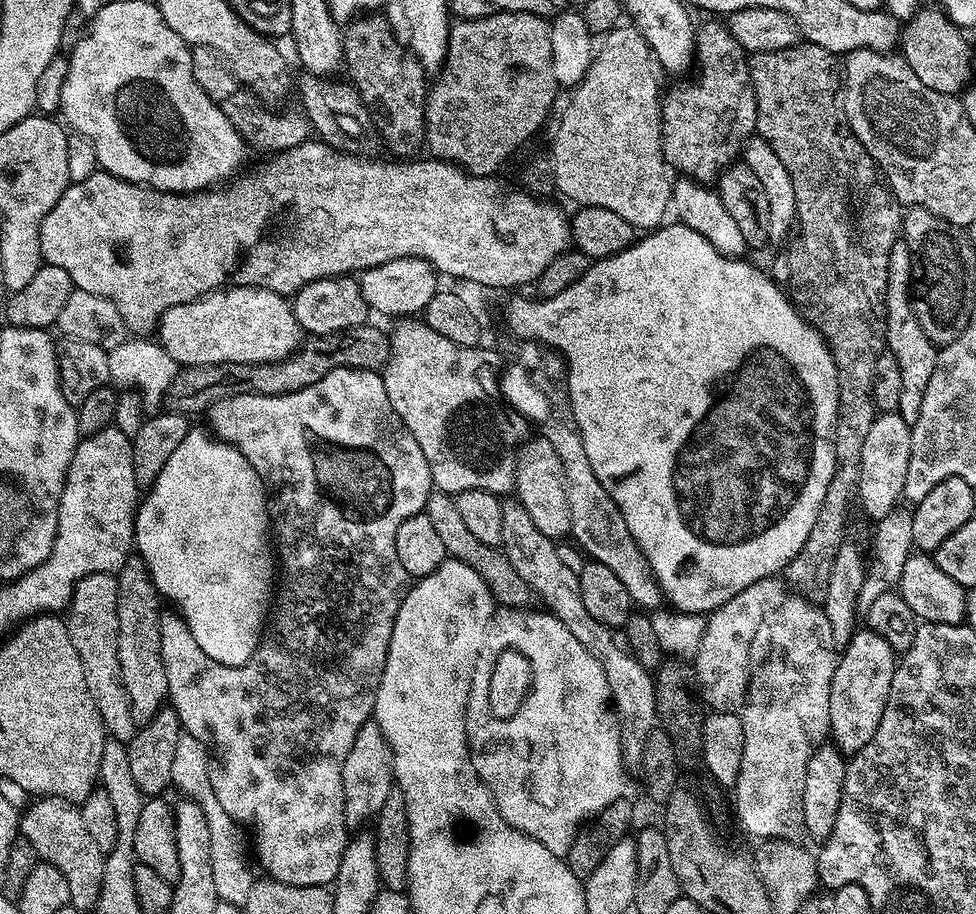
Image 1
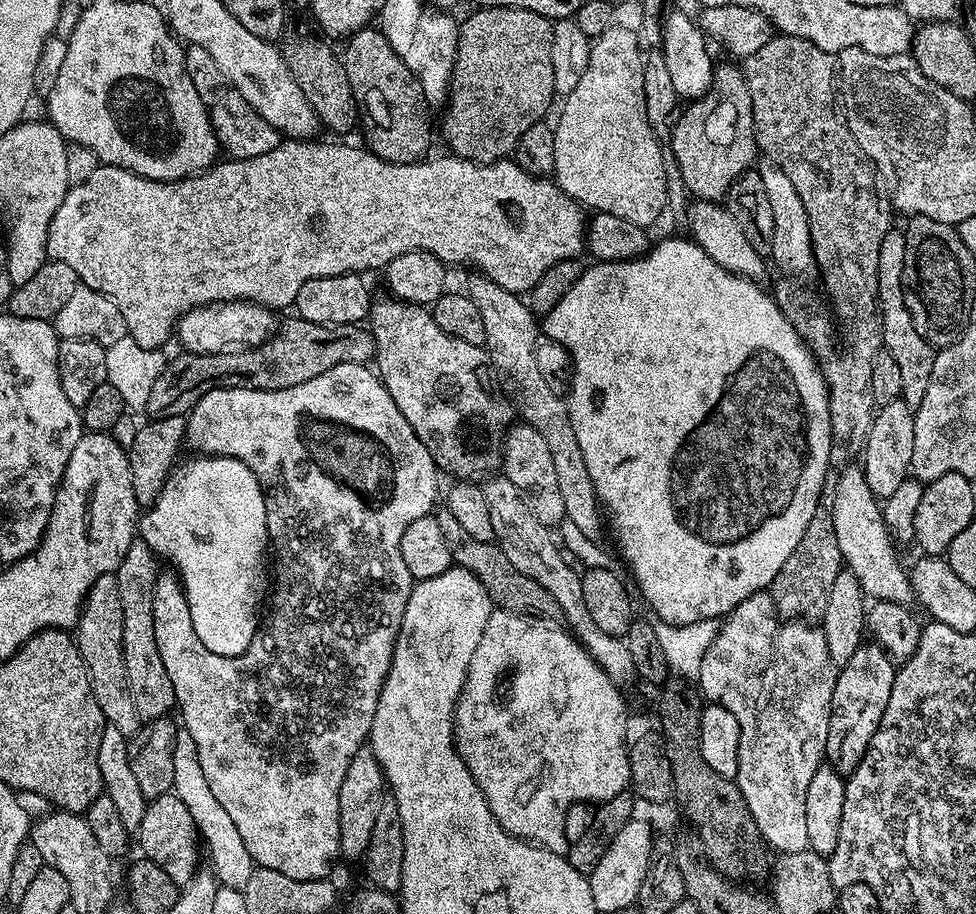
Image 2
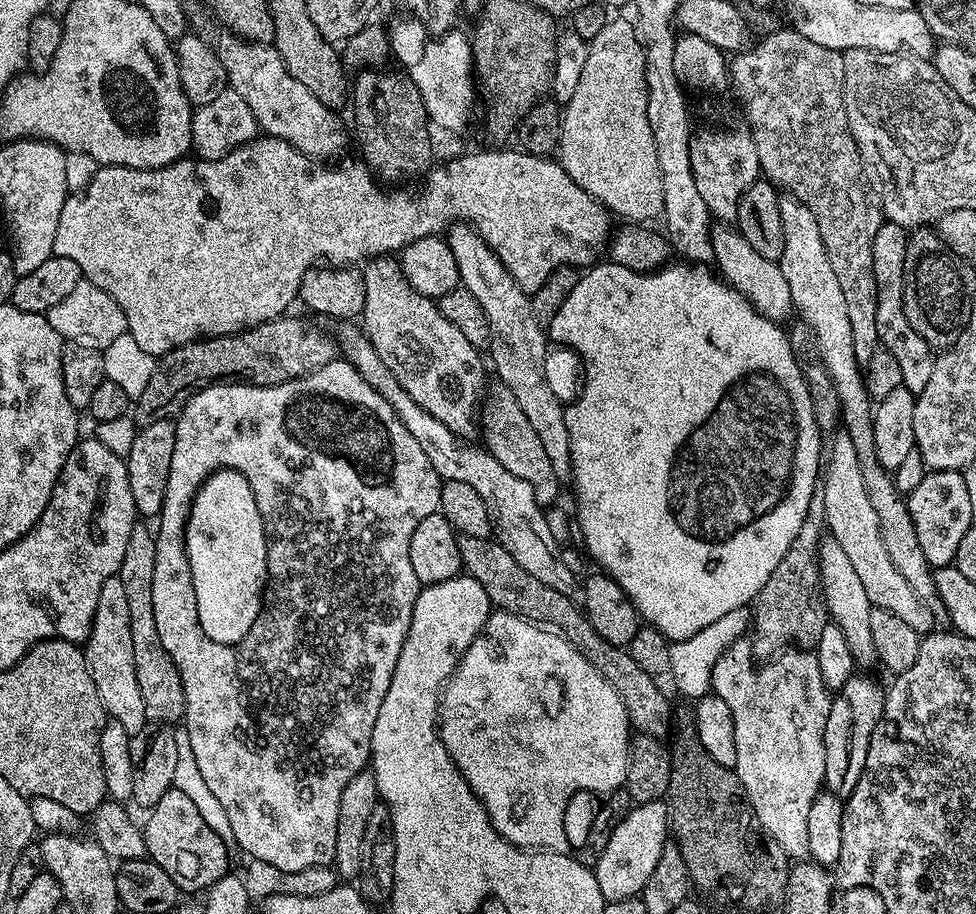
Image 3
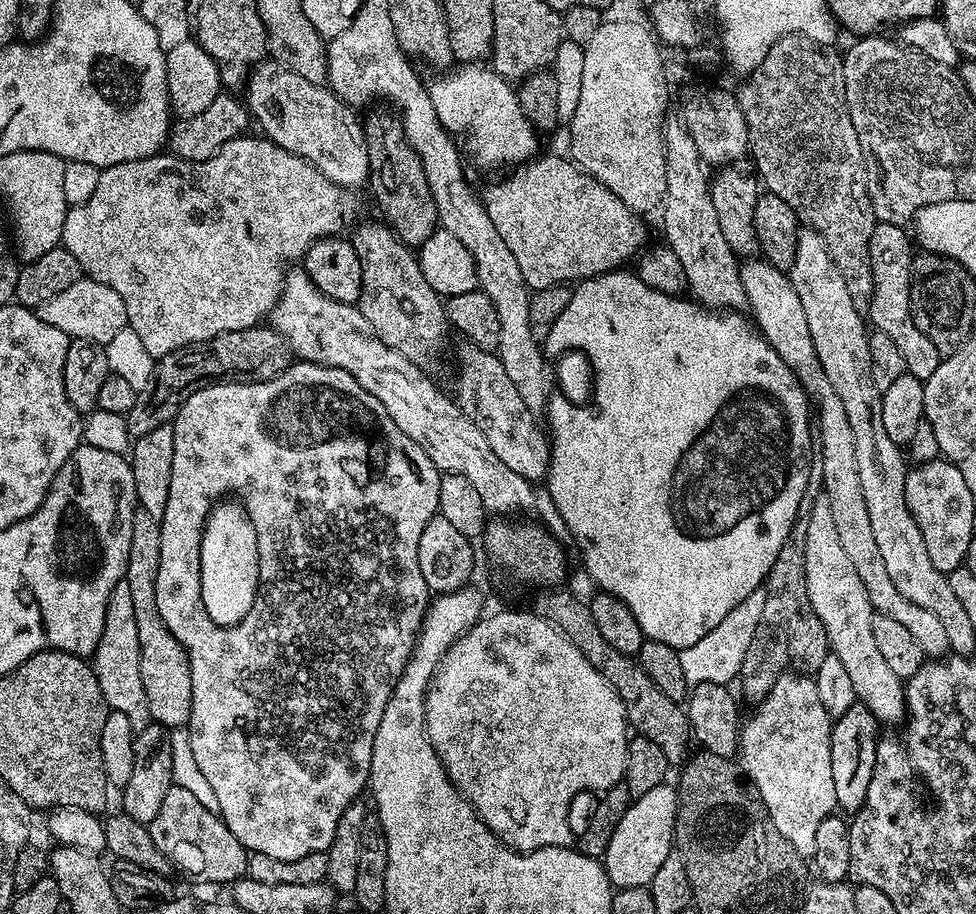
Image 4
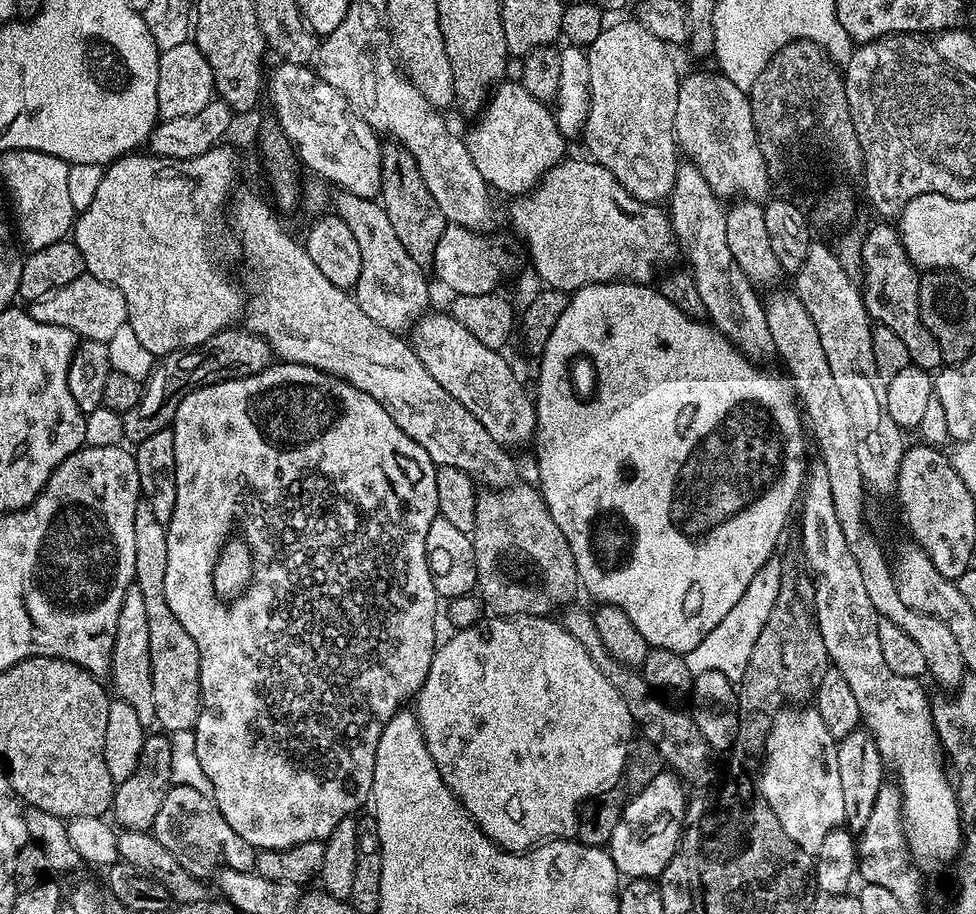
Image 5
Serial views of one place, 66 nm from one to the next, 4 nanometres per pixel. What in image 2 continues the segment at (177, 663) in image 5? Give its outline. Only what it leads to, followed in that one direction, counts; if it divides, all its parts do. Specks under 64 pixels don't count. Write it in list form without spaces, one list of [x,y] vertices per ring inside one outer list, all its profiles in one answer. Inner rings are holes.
[[[139,538],[130,542],[122,562],[114,573],[118,582],[118,594],[122,597],[122,654],[128,679],[128,693],[138,710],[141,721],[151,722],[169,715],[176,708],[174,686],[166,666],[162,666],[162,654],[158,654],[158,642],[154,638],[154,590],[158,575],[158,558],[150,546]]]

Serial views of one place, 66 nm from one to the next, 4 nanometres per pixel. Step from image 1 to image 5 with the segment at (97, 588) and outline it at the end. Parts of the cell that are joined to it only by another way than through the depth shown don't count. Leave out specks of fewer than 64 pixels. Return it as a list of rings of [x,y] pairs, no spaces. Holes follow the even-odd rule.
[[[134,582],[126,590],[122,598],[122,610],[118,610],[118,628],[114,634],[114,650],[112,651],[111,679],[116,679],[115,695],[125,700],[138,714],[138,722],[142,722],[145,730],[156,724],[154,714],[154,686],[150,670],[150,626],[146,623],[146,606],[143,605],[142,590]]]

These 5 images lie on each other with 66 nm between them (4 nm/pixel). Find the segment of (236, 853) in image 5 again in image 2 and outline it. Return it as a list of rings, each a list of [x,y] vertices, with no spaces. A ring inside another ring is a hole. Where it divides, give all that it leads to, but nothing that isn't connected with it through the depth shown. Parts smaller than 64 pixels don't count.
[[[171,791],[148,801],[142,814],[138,835],[140,848],[144,851],[141,852],[143,859],[162,866],[162,870],[166,870],[166,874],[170,874],[170,878],[174,878],[178,886],[191,882],[198,871],[196,863],[199,862],[200,856],[202,860],[202,852],[198,847],[196,823],[194,818],[190,818],[190,810],[186,810],[186,802],[182,802],[182,798],[178,798],[176,793]]]

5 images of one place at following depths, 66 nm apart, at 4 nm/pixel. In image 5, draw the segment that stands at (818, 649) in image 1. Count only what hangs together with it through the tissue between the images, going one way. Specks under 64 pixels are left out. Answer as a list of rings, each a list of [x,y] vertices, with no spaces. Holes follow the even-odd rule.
[[[786,706],[783,707],[776,718],[770,722],[767,736],[764,738],[762,745],[762,753],[764,752],[764,769],[760,772],[760,784],[758,780],[758,791],[760,795],[766,798],[766,802],[770,802],[770,810],[774,810],[774,814],[778,814],[778,822],[782,822],[782,830],[786,830],[786,834],[790,834],[792,841],[802,850],[813,854],[818,850],[818,846],[822,846],[822,842],[826,838],[826,834],[830,834],[835,828],[841,827],[845,823],[844,811],[846,805],[842,802],[842,777],[838,774],[838,743],[837,737],[830,734],[830,730],[826,730],[826,722],[822,722],[822,714],[818,714],[818,710],[814,706]]]

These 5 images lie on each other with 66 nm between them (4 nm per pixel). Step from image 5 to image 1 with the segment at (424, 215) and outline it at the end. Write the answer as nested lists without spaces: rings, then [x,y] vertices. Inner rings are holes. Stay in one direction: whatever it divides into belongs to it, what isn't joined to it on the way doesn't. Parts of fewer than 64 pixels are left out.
[[[361,14],[342,28],[344,63],[347,79],[355,88],[380,135],[383,147],[408,158],[424,144],[424,97],[426,73],[416,57],[394,34],[387,15]]]

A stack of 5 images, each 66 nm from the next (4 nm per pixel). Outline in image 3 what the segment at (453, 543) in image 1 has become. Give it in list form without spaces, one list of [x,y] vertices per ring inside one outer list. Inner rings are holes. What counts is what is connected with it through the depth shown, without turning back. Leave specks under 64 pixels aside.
[[[457,535],[456,541],[458,554],[464,563],[463,571],[486,590],[493,609],[531,620],[534,624],[551,626],[565,640],[570,641],[592,665],[600,669],[600,673],[614,686],[614,690],[618,690],[618,698],[622,698],[622,706],[626,706],[628,723],[639,735],[657,738],[669,735],[670,717],[674,712],[673,705],[668,705],[671,704],[669,697],[664,696],[662,690],[658,690],[658,686],[654,686],[652,679],[642,671],[642,666],[638,666],[638,662],[634,662],[634,658],[627,650],[615,648],[601,638],[598,630],[590,626],[583,607],[577,601],[575,604],[572,596],[562,594],[554,590],[554,586],[546,586],[538,582],[538,578],[526,574],[526,570],[522,570],[522,566],[518,566],[514,558],[510,558],[510,554],[495,538]]]

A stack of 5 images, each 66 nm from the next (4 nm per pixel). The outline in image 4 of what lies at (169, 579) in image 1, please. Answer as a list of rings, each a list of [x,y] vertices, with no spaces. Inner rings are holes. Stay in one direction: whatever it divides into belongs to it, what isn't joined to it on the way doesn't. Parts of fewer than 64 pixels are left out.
[[[217,503],[204,524],[200,543],[200,593],[206,614],[223,628],[240,624],[250,614],[259,586],[258,538],[243,504]]]

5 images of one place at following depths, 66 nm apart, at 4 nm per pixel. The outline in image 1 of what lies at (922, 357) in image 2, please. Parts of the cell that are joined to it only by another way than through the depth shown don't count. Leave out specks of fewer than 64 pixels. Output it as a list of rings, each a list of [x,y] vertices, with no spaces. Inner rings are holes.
[[[898,239],[888,255],[888,277],[886,278],[886,294],[884,295],[886,310],[886,351],[894,354],[894,362],[898,362],[898,371],[902,374],[902,394],[898,397],[898,411],[908,425],[918,422],[918,410],[922,410],[922,398],[926,398],[926,386],[930,386],[930,378],[934,375],[937,345],[926,338],[926,330],[918,326],[918,318],[914,318],[912,305],[912,263],[910,250]]]

